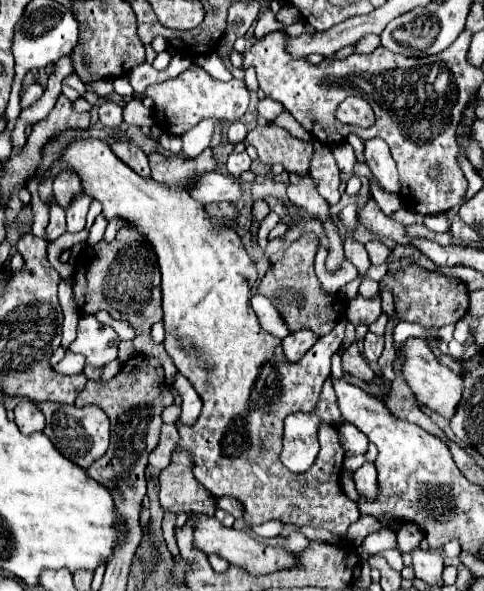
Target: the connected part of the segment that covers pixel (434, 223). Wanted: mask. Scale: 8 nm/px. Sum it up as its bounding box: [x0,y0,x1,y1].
[424,214,450,232]

